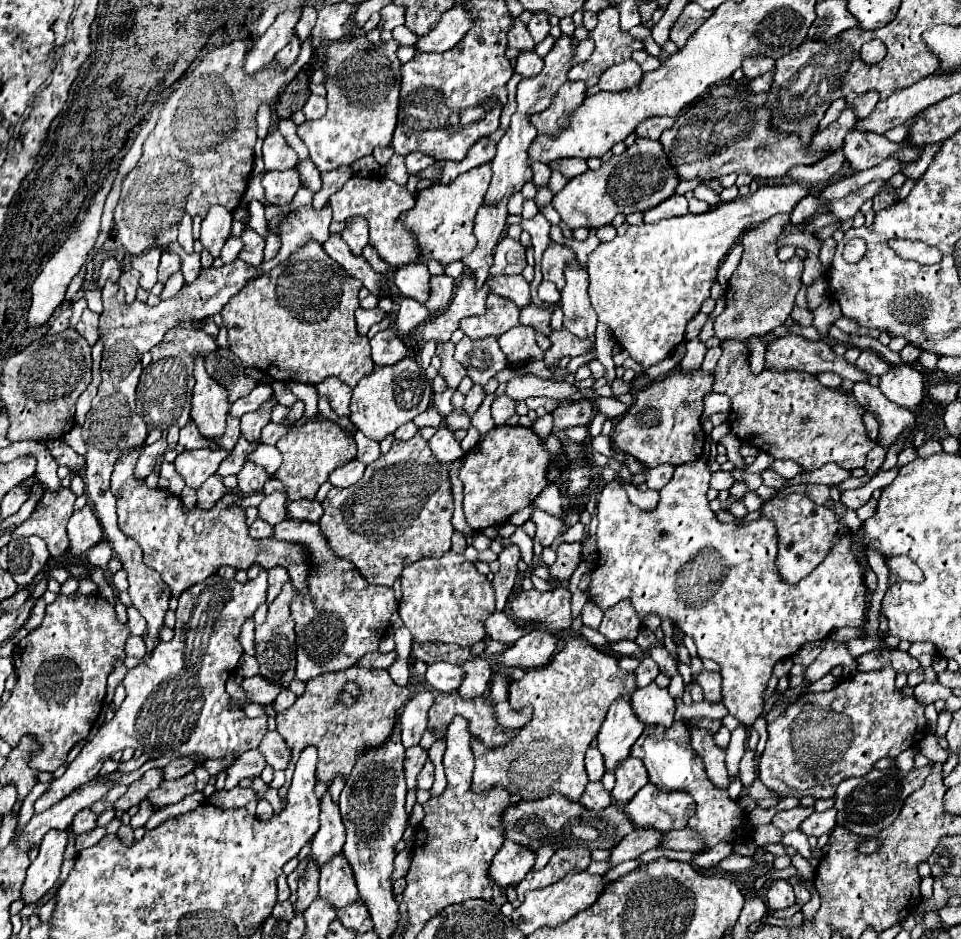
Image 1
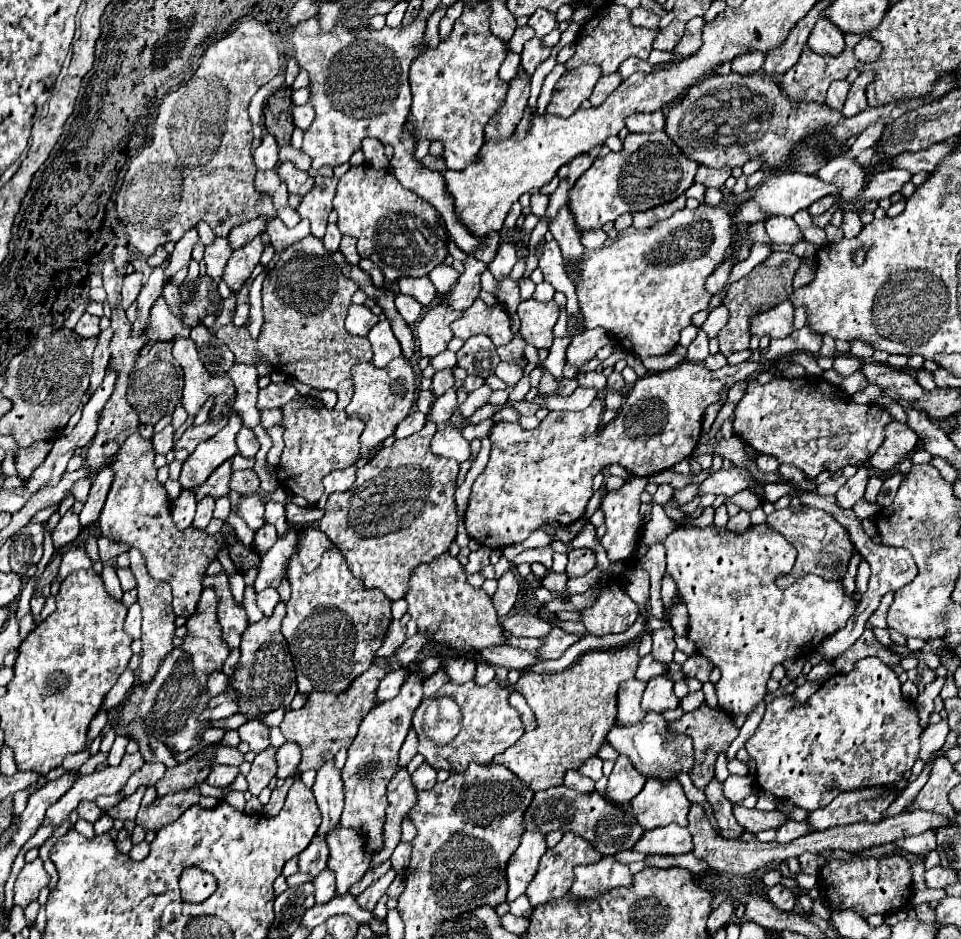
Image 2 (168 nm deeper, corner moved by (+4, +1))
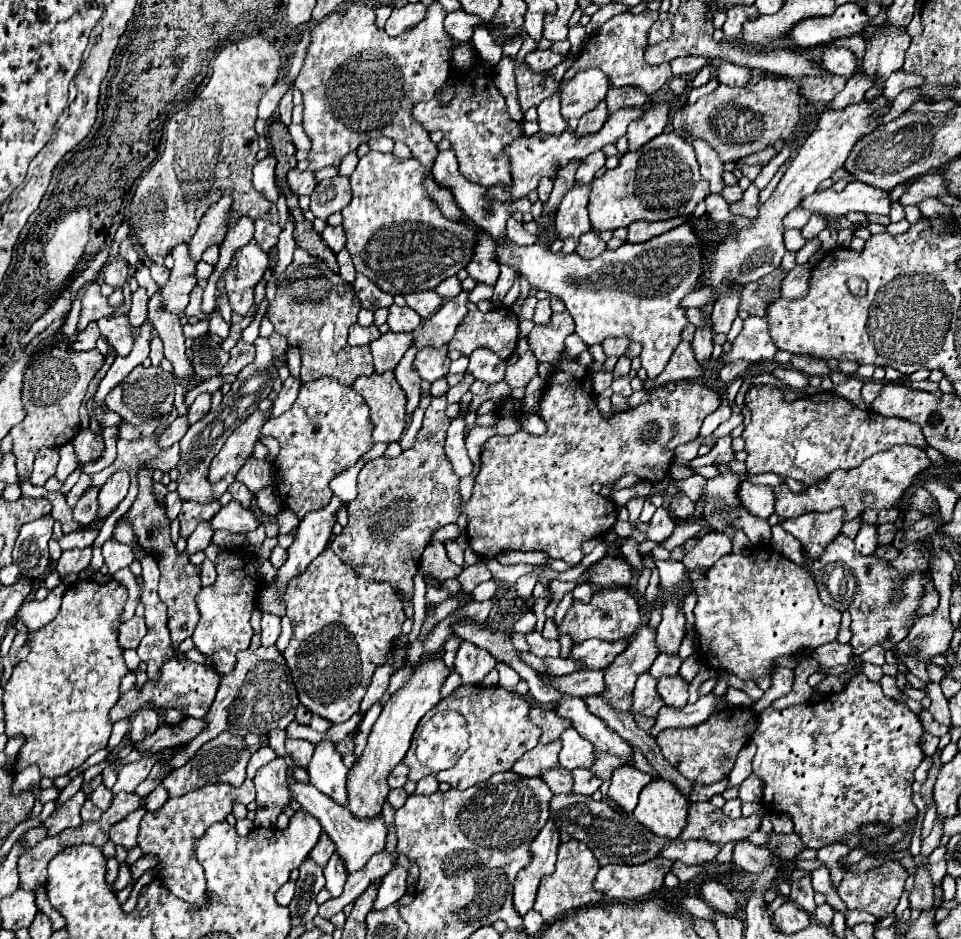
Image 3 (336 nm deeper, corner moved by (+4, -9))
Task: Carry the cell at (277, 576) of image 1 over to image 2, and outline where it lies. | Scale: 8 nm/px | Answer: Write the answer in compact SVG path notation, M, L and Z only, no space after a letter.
M268 588L268 590L262 590L258 592L258 598L256 598L256 604L258 608L262 610L264 616L270 616L274 612L274 606L278 604L278 590L276 588Z

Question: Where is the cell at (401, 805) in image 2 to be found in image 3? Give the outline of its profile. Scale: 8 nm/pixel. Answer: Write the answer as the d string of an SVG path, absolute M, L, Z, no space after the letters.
M396 788L396 790L390 790L390 794L388 794L388 802L392 804L392 808L394 808L394 810L402 808L402 804L406 802L406 798L408 798L408 792L406 792L404 788Z

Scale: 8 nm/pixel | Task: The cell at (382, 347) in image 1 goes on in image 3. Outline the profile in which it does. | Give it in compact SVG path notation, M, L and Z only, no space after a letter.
M386 332L378 340L374 340L370 348L376 372L384 374L388 370L394 370L396 364L402 360L406 348L410 348L412 340L414 340L412 334L396 334L396 332Z

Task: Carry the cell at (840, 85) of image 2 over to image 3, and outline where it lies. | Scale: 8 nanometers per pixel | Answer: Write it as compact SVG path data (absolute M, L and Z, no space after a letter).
M864 74L850 78L848 84L846 84L846 88L832 98L830 108L842 110L842 108L846 108L846 106L850 106L850 104L858 104L858 102L864 98L864 92L866 92L866 88L870 88L870 84L872 84L872 82L870 82Z

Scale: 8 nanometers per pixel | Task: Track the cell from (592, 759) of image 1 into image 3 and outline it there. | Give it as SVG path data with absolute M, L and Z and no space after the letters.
M578 768L572 772L574 774L574 792L576 794L594 794L600 786L602 786L602 778L592 774L590 770L584 770L584 768Z

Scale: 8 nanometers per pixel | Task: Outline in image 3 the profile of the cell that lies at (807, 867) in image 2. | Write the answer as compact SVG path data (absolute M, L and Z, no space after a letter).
M810 872L804 874L804 878L792 882L792 894L790 894L790 900L796 902L798 906L802 906L810 916L814 916L816 912L816 902L814 902L814 890L812 890L812 884L810 884Z

